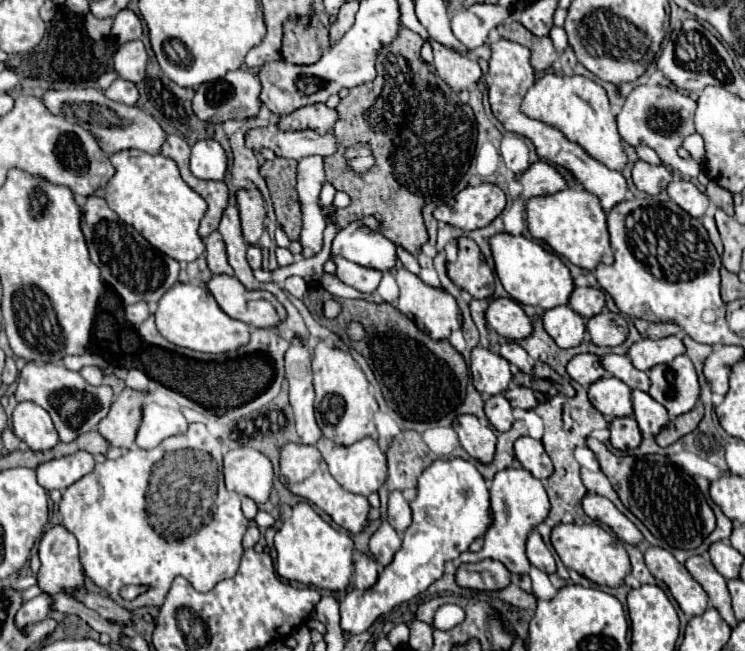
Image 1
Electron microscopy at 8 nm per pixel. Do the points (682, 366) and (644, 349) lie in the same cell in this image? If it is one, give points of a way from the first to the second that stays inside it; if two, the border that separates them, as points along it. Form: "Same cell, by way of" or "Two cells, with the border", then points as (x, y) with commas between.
Two cells, with the border (648, 373), (653, 366), (666, 364), (677, 356), (686, 354)

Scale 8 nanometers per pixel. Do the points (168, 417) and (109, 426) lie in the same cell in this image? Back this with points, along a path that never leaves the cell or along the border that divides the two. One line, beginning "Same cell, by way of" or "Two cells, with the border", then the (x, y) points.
Two cells, with the border (136, 445), (135, 440), (137, 437), (138, 427), (141, 425), (142, 422), (142, 407), (145, 407), (146, 404)

